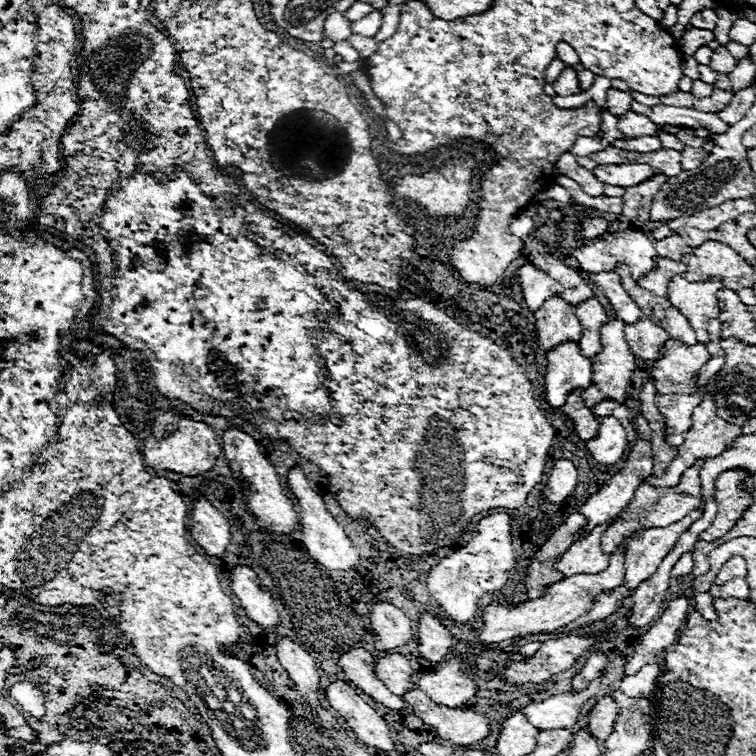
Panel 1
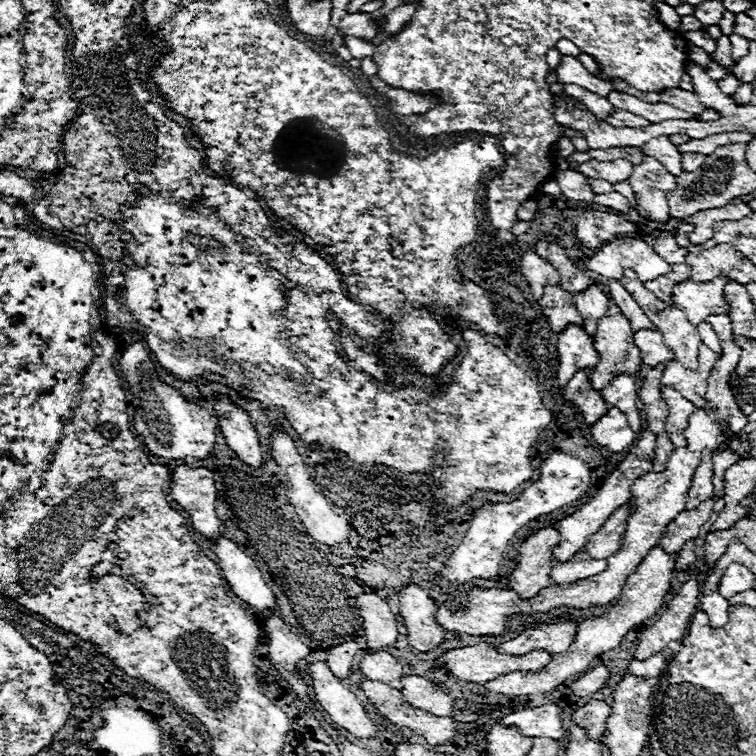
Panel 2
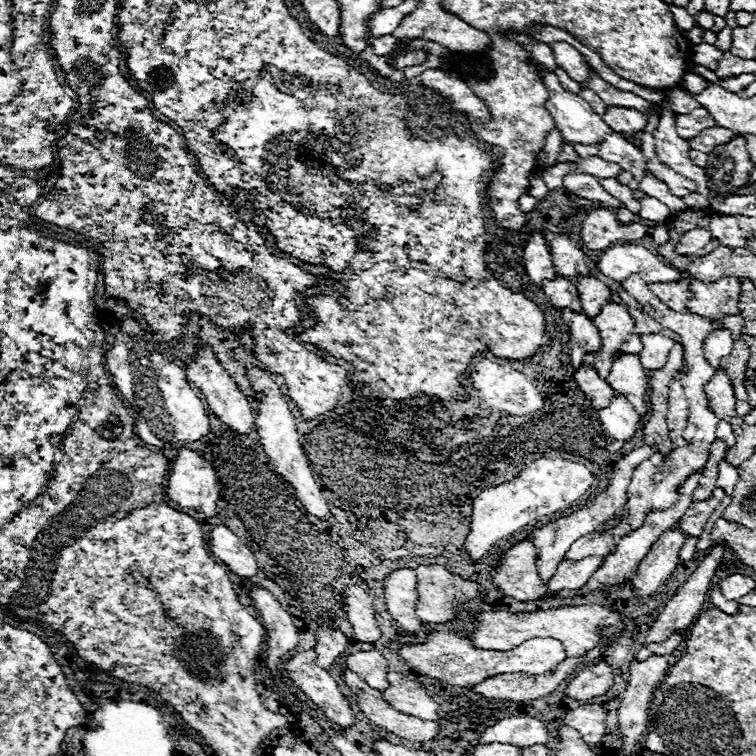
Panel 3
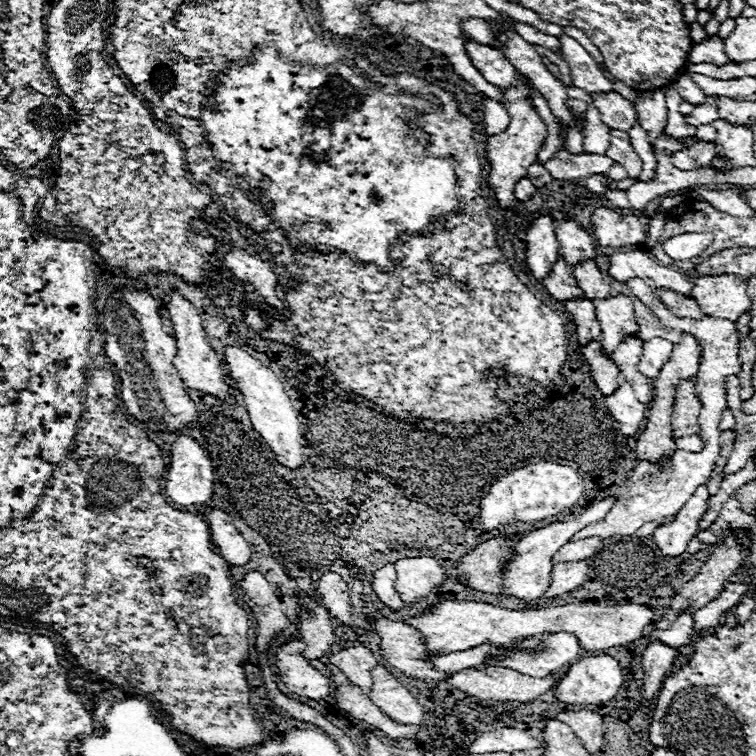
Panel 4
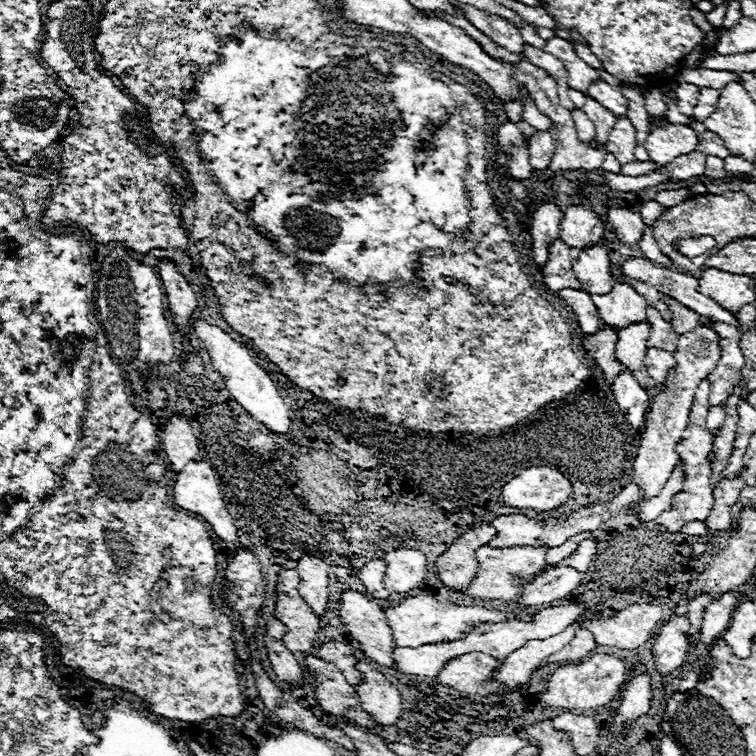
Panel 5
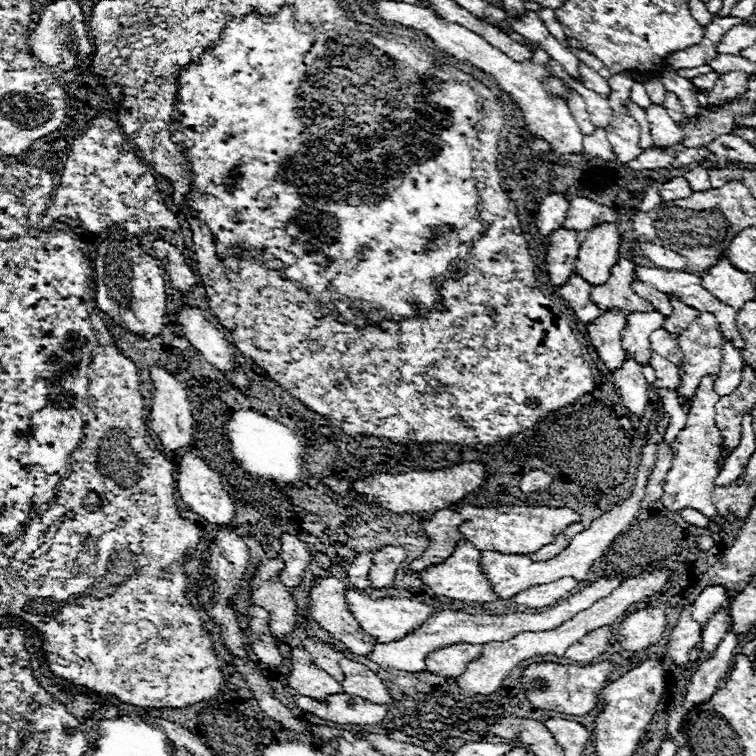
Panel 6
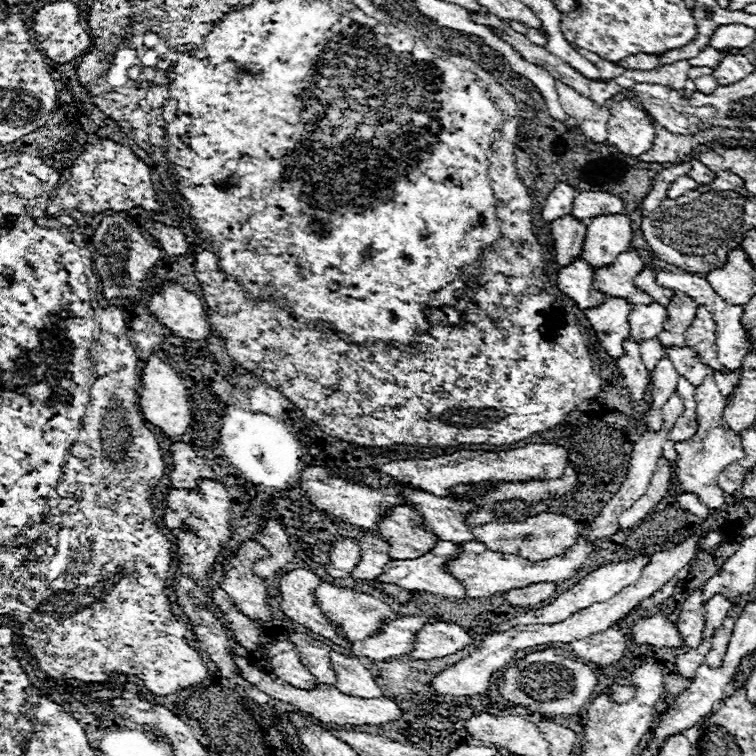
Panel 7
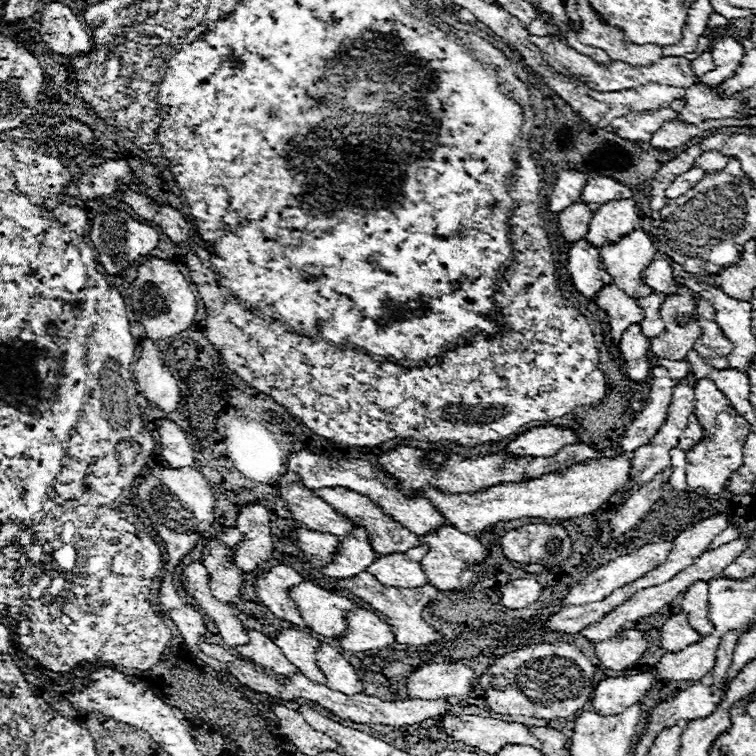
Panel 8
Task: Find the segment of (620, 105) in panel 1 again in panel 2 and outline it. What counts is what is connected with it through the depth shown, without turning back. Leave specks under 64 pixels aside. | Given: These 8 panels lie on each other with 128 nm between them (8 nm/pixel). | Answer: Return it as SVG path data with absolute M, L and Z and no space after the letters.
M562 56L556 72L558 72L558 82L582 86L582 88L588 88L588 90L592 90L592 92L596 92L600 96L608 96L608 92L614 90L610 82L604 82L604 80L596 78L594 74L590 74L582 66L582 62L578 58L574 58L574 56Z

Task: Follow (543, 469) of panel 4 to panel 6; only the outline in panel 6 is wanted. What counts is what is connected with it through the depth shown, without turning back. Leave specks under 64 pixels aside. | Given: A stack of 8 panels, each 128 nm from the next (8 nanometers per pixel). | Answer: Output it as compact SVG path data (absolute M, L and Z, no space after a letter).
M530 470L522 476L520 480L520 490L522 492L538 492L544 490L552 484L552 476L546 474L544 470Z

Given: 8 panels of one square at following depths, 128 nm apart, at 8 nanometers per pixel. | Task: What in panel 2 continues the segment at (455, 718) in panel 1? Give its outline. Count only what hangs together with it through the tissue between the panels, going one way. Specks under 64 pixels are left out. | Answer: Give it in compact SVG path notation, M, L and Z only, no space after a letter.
M362 676L360 690L382 718L386 718L402 730L410 730L418 736L424 736L428 744L446 744L456 734L452 718L438 718L428 712L410 708L404 696L398 690L388 688L386 684Z

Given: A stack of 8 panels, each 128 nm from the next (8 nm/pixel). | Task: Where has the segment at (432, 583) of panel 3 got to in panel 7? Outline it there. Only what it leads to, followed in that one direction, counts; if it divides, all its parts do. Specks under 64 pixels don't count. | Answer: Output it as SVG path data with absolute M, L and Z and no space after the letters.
M366 532L360 540L356 540L356 544L360 548L360 562L352 570L352 578L358 578L358 580L378 578L382 574L384 564L390 560L388 542Z

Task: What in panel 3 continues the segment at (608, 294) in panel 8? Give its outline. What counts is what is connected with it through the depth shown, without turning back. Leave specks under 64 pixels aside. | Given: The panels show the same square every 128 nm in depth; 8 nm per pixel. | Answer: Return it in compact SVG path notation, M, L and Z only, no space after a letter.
M594 354L584 356L584 364L574 372L574 380L578 382L582 392L586 392L590 396L594 408L598 408L598 410L606 408L612 402L614 390L604 378L598 376L598 372L594 368Z

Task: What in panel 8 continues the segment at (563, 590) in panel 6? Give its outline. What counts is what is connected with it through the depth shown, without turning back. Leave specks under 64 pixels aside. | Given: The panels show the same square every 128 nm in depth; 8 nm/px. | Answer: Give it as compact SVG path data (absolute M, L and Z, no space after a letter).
M516 578L502 586L500 590L500 604L506 608L526 608L528 604L536 602L542 594L542 586L532 578Z

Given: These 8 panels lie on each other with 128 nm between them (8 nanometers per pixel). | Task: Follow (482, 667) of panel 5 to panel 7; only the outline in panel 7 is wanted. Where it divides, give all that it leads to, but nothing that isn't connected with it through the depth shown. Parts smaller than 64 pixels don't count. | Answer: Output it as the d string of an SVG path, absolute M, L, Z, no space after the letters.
M424 624L416 632L416 644L412 648L414 658L440 658L448 656L466 644L470 644L472 636L468 636L456 624Z

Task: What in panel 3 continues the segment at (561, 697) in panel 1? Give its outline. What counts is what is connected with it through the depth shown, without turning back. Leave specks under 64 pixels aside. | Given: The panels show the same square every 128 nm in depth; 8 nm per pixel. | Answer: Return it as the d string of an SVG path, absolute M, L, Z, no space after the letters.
M516 716L516 718L504 718L490 726L482 736L480 744L514 744L518 748L528 748L534 744L546 744L550 740L548 730L538 718L530 716Z

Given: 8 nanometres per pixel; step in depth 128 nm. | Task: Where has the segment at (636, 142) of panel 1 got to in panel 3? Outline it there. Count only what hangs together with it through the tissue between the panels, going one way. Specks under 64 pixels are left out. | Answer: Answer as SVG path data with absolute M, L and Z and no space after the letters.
M666 96L662 100L662 108L664 108L664 114L660 118L658 128L654 130L658 160L664 162L674 172L678 172L680 176L696 182L696 186L700 190L706 190L708 188L706 170L698 168L690 162L690 158L688 158L688 150L690 150L688 140L678 136L678 132L676 132L676 112L672 110L672 104L668 102Z

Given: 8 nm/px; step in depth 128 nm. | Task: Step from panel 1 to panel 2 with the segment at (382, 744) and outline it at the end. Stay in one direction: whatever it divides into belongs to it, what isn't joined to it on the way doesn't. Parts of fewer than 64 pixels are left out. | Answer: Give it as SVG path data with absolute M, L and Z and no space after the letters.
M326 662L310 664L308 676L314 684L316 700L328 712L334 724L358 738L370 738L378 734L374 722L368 718L356 694L340 684L340 680L330 672Z

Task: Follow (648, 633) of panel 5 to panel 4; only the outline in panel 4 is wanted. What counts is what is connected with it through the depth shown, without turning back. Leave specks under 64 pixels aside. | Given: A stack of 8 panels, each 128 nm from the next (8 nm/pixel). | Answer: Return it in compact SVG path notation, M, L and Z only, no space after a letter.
M442 600L430 606L428 610L408 618L406 624L416 628L424 636L426 648L434 652L466 650L488 640L496 644L510 644L522 636L552 634L558 630L576 634L584 650L596 652L596 650L606 650L612 646L624 646L636 642L642 636L644 628L652 624L652 620L654 620L654 610L640 604L598 606L594 602L580 602L580 604L566 604L566 606L542 608L542 610L508 610L482 602Z

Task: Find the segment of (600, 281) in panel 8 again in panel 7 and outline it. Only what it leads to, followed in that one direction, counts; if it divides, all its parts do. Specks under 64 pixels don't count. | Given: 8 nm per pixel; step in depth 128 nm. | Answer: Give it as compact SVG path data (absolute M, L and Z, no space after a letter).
M582 256L572 260L568 266L560 268L558 288L566 296L570 296L582 310L602 304L606 300L606 294L594 288L594 270Z

